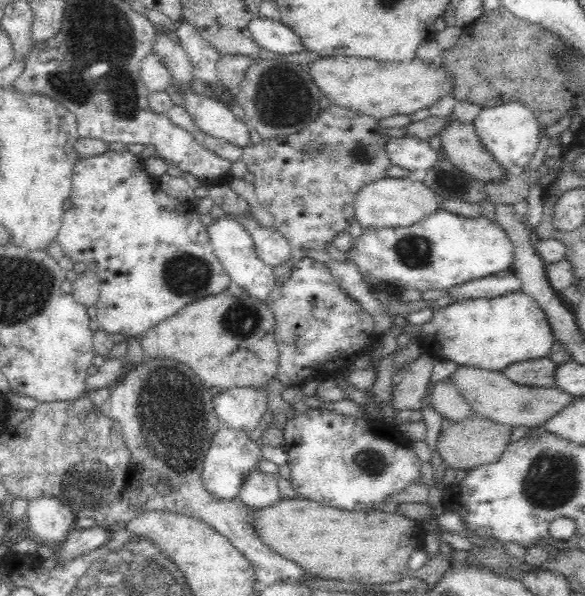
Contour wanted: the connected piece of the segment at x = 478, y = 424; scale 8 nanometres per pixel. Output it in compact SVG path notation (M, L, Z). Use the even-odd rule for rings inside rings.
M479 415L457 423L444 419L436 448L447 468L463 474L477 466L496 462L510 444L512 431L510 425L503 425Z

